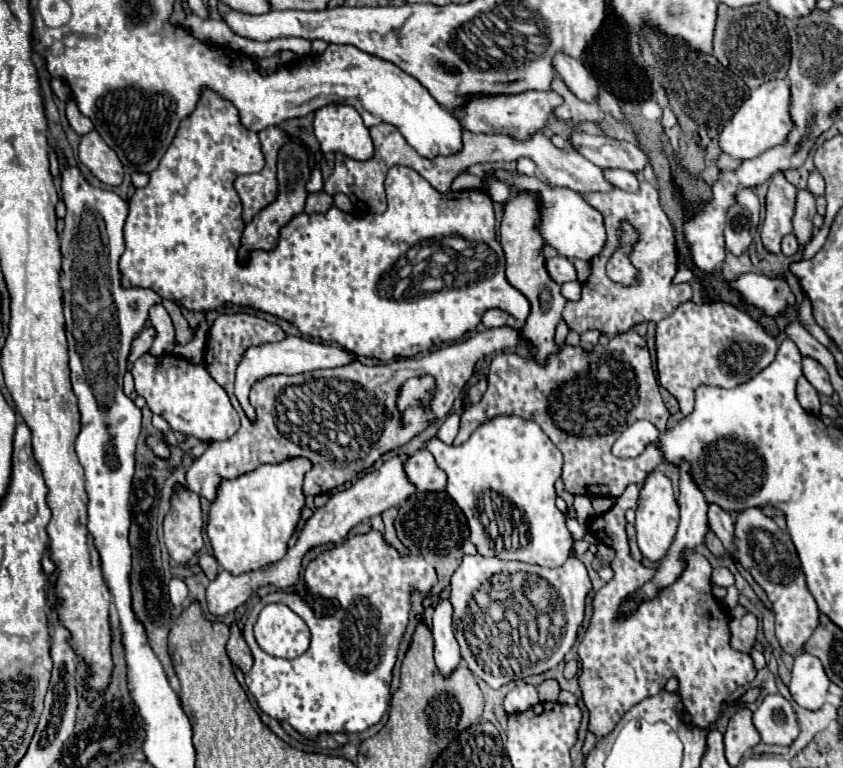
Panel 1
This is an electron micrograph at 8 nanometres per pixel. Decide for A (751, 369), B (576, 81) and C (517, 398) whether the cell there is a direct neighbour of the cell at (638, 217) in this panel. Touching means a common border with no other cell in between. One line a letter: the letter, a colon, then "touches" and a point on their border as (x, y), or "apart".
A: touches (673, 311)
B: apart
C: touches (621, 333)

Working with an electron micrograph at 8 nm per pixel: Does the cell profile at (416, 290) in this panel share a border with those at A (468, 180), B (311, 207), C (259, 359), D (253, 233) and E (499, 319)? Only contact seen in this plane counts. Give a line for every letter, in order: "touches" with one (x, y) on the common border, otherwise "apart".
A: touches (465, 189)
B: touches (318, 212)
C: touches (332, 343)
D: touches (261, 249)
E: touches (494, 308)

